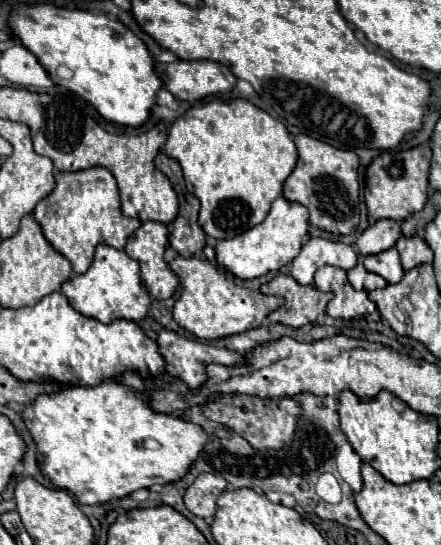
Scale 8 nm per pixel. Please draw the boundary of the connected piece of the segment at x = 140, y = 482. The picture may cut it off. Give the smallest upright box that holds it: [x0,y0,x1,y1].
[22,381,208,505]

